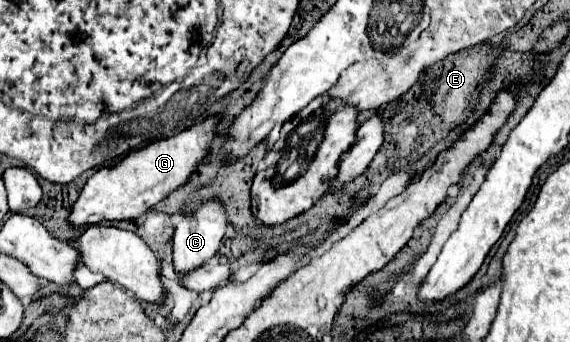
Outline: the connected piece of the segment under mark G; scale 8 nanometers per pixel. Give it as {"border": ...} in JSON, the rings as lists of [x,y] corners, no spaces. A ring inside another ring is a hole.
{"border":[[[210,117],[174,137],[154,141],[148,147],[126,155],[116,167],[98,169],[86,181],[66,221],[72,227],[86,227],[102,221],[130,221],[144,215],[170,191],[186,183],[186,179],[196,171],[198,163],[204,159],[208,151],[208,145],[212,143],[212,139],[216,139],[218,121],[218,117]]]}

